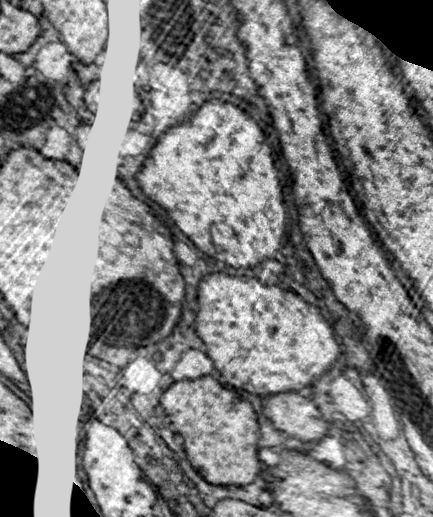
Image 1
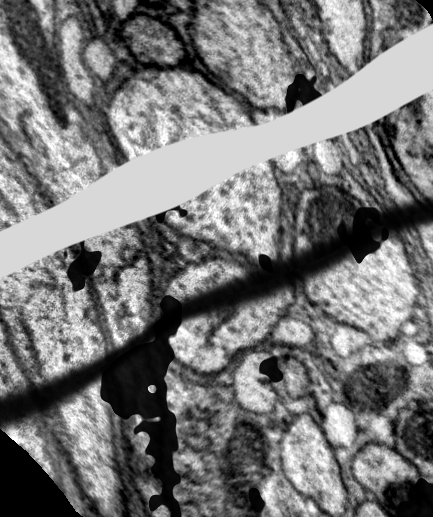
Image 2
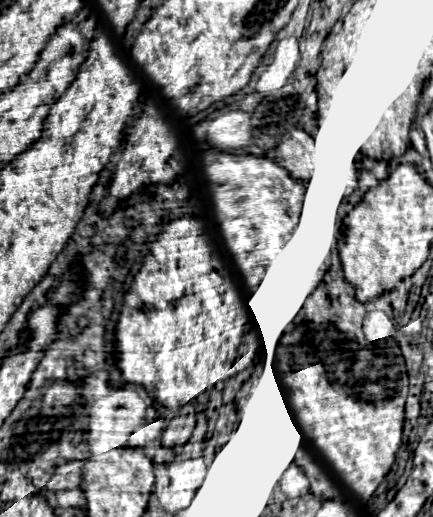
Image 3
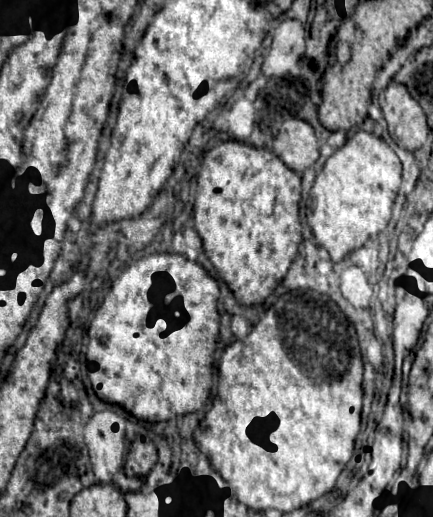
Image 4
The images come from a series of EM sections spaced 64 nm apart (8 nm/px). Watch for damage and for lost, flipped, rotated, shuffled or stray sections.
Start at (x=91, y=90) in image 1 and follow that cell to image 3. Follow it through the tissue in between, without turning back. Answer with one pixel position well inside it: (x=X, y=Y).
(x=181, y=429)

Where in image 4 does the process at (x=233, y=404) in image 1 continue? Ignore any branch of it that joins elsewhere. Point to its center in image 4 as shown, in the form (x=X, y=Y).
(x=351, y=199)

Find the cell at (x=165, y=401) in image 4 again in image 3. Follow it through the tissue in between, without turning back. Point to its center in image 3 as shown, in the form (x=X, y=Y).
(x=190, y=330)

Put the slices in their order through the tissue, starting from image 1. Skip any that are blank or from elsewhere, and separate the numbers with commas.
1, 2, 3, 4

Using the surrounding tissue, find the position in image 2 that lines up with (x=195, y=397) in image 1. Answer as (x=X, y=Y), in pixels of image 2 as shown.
(x=269, y=92)

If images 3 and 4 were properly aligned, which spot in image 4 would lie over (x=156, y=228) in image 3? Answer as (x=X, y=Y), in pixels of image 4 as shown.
(x=118, y=270)

